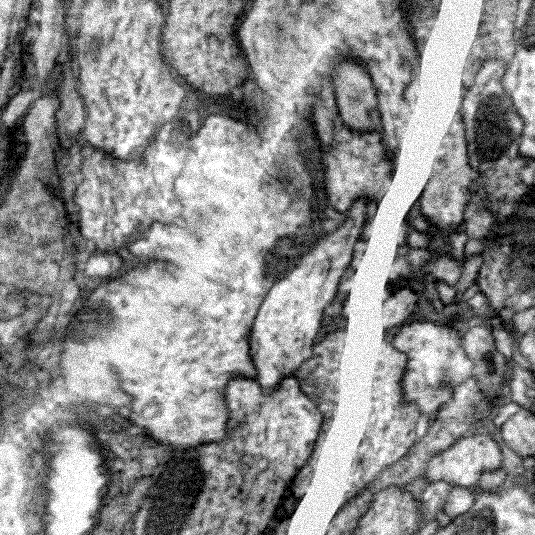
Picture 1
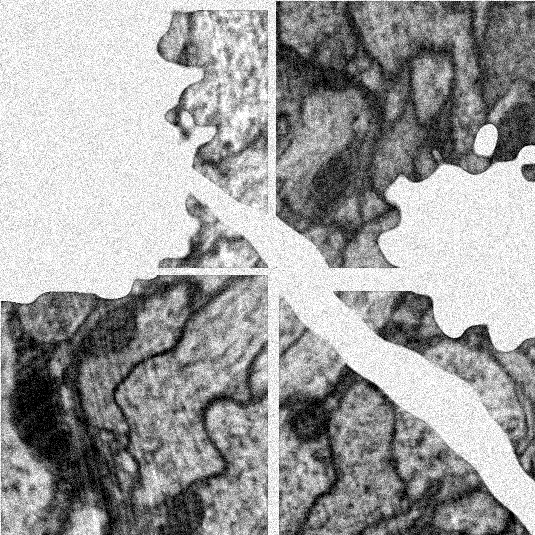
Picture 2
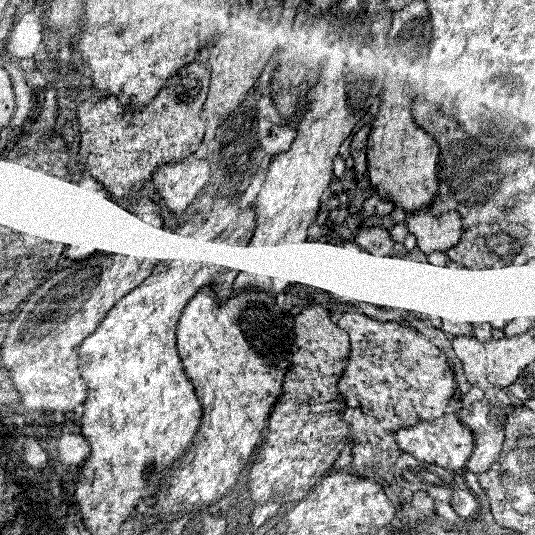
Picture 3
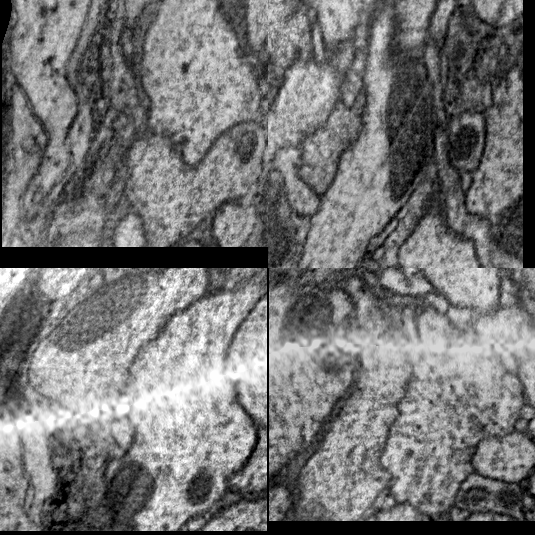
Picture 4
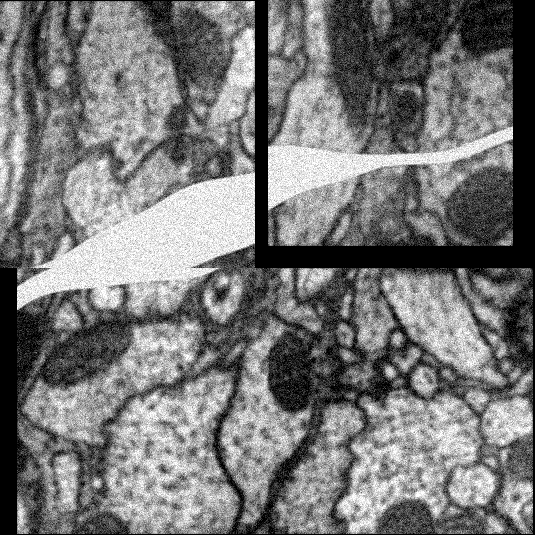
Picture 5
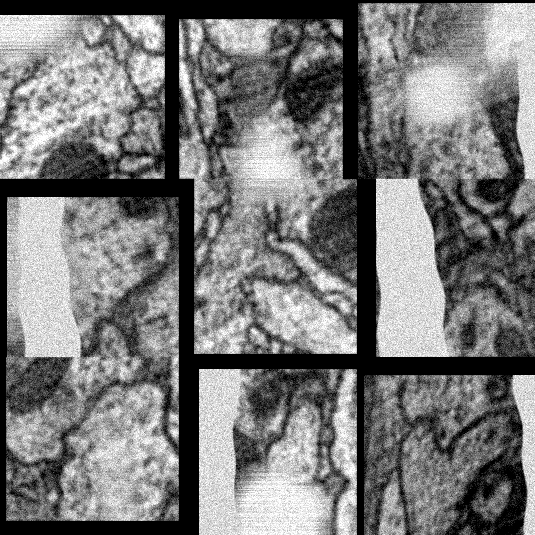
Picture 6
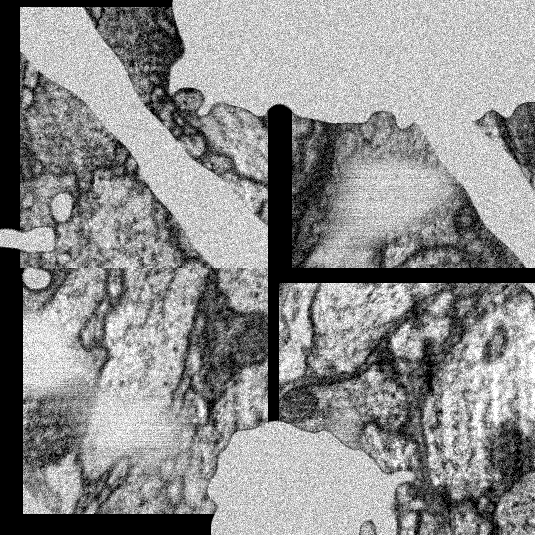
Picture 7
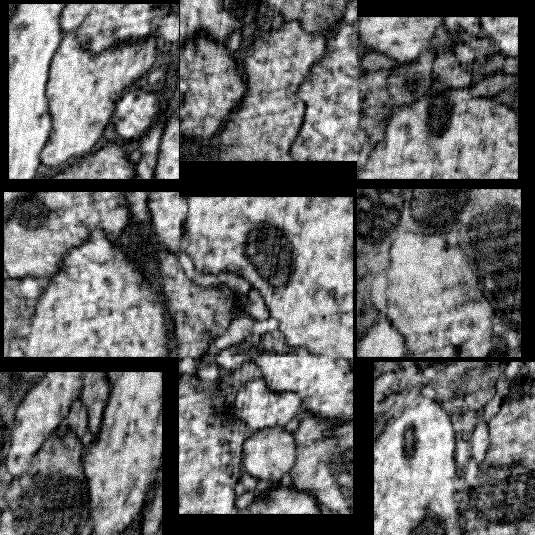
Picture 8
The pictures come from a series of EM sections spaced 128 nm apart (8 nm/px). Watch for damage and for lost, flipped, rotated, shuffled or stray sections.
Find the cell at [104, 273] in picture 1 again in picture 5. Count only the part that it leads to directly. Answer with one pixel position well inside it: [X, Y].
[107, 294]

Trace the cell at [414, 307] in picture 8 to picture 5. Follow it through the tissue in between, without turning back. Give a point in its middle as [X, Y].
[132, 101]

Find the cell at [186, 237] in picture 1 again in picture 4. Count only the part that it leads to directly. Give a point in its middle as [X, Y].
[233, 225]

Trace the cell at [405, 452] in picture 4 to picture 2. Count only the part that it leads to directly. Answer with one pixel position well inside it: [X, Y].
[436, 442]

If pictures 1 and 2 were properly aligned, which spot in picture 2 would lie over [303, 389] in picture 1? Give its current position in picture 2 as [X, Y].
[323, 445]

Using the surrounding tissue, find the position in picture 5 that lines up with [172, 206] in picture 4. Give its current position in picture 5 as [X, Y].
[120, 212]

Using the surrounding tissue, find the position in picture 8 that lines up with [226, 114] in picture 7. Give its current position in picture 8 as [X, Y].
[267, 349]

